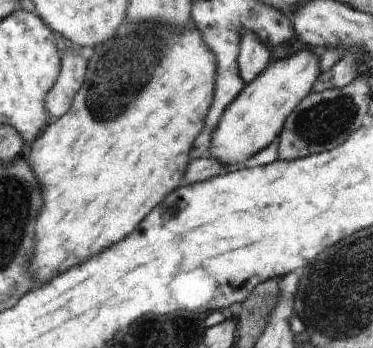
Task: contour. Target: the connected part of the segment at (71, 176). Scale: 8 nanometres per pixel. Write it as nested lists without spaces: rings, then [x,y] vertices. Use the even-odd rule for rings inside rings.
[[[123,21],[123,24],[115,32],[115,36],[94,49],[91,60],[87,65],[85,82],[83,82],[79,92],[73,96],[71,108],[63,116],[47,125],[43,134],[34,141],[27,159],[38,177],[39,184],[42,186],[43,202],[45,202],[43,204],[43,214],[38,216],[37,244],[35,245],[33,264],[30,266],[31,278],[33,278],[35,287],[51,282],[51,278],[55,278],[57,274],[63,274],[63,272],[71,270],[73,266],[79,266],[79,264],[87,262],[89,258],[95,258],[103,250],[111,248],[117,242],[125,240],[167,194],[181,187],[181,180],[183,180],[187,164],[191,160],[189,156],[191,148],[195,138],[201,134],[204,127],[204,118],[207,116],[213,102],[216,70],[215,56],[205,46],[203,37],[199,34],[199,30],[195,28],[193,21],[189,22],[187,26],[183,26],[183,30],[179,30],[177,26],[167,26],[167,24],[157,24],[157,22],[153,24],[153,22]]]

